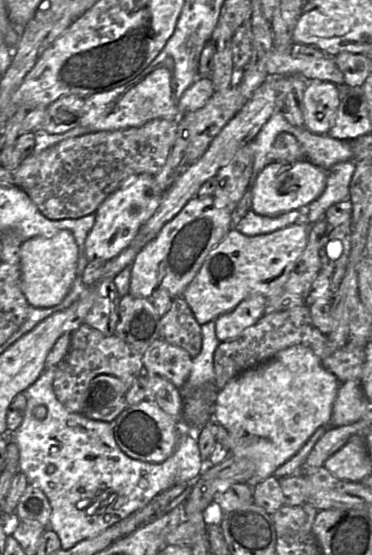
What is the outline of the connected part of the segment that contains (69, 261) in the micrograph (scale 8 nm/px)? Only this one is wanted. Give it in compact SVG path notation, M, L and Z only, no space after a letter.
M70 231L23 241L20 247L21 289L29 306L49 308L60 304L74 282L77 259L78 248Z

